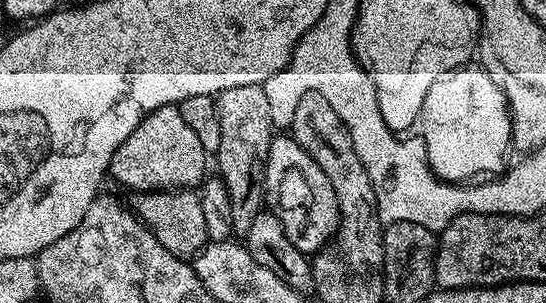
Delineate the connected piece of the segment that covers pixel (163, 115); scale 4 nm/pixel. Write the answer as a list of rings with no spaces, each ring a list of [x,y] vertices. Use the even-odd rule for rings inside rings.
[[[173,105],[157,108],[143,117],[141,124],[133,128],[129,140],[113,152],[109,174],[121,185],[128,186],[131,192],[186,190],[204,181],[207,162],[209,156],[205,148],[201,148],[201,140],[197,140],[189,124],[185,124],[178,105]]]

